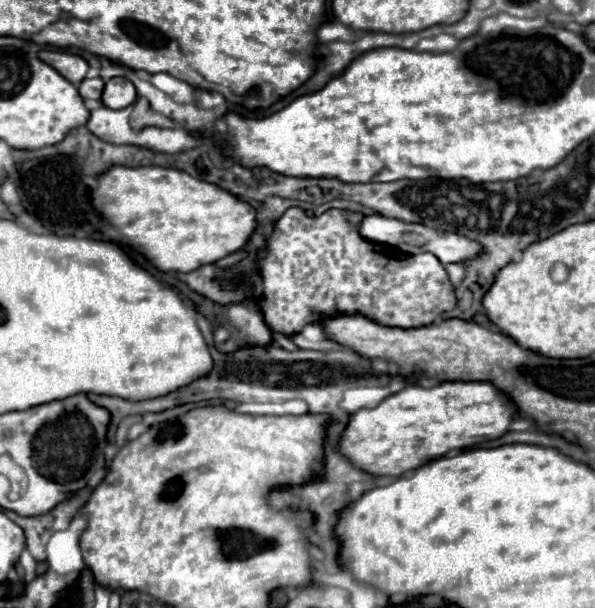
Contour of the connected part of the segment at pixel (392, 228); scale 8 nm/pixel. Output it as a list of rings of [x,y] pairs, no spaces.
[[[372,214],[366,216],[362,226],[360,226],[360,234],[366,240],[372,242],[382,242],[382,244],[390,244],[394,248],[400,248],[406,254],[420,254],[420,252],[432,252],[442,264],[450,264],[450,262],[464,262],[464,260],[472,260],[472,256],[480,256],[480,244],[476,244],[476,240],[468,240],[466,236],[458,236],[454,232],[442,232],[442,230],[434,230],[428,228],[424,224],[408,224],[402,220],[394,220],[394,218],[384,218],[380,214]]]

